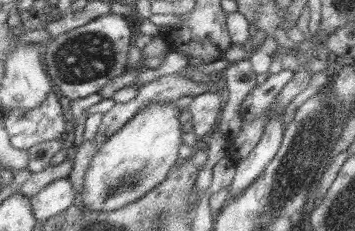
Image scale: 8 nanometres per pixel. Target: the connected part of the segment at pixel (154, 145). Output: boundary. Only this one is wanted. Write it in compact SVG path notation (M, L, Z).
M174 101L150 103L136 111L123 127L120 127L94 153L84 174L80 199L88 210L114 211L136 201L150 189L160 184L172 165L179 162L178 146L184 127L178 120L179 109Z

